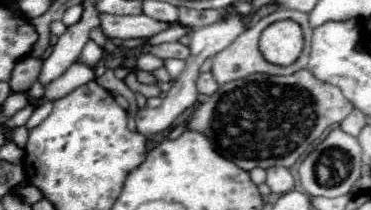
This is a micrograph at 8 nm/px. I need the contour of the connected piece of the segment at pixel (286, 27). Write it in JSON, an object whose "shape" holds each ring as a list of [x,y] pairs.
{"shape":[[[292,20],[270,24],[260,36],[260,52],[270,64],[290,66],[296,62],[304,46],[302,30]]]}

